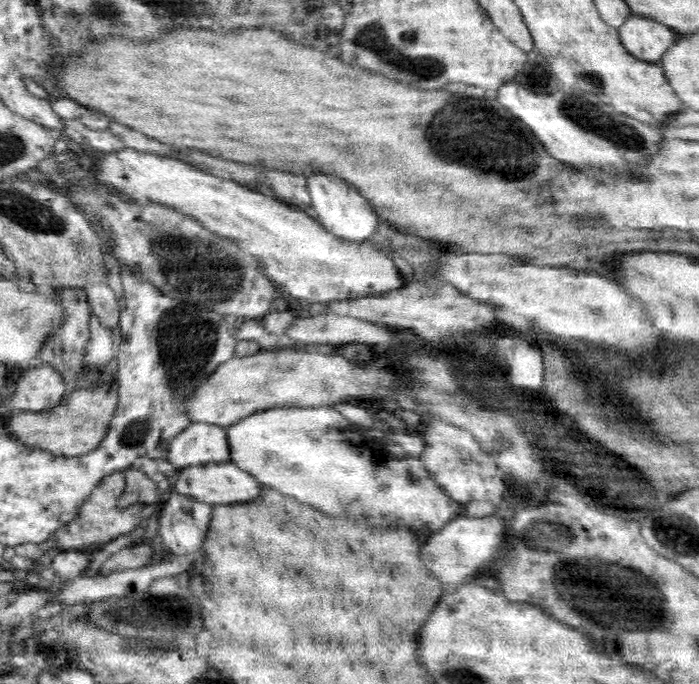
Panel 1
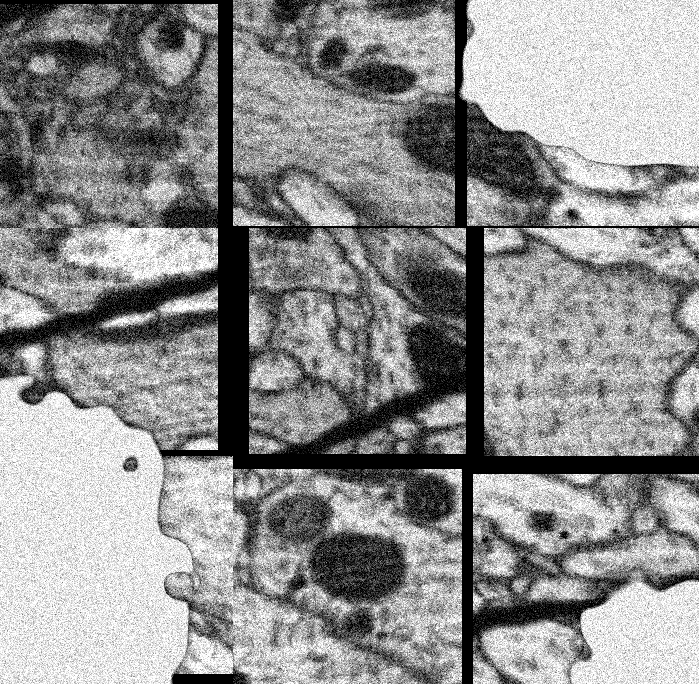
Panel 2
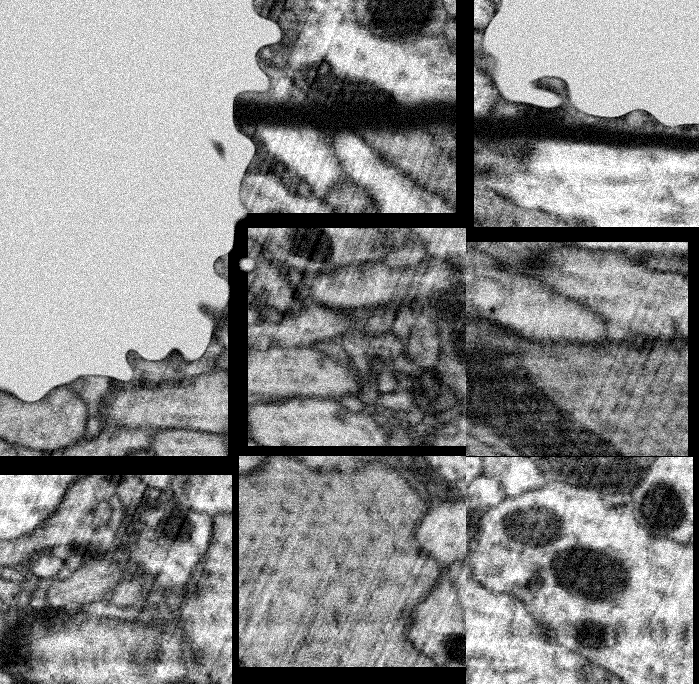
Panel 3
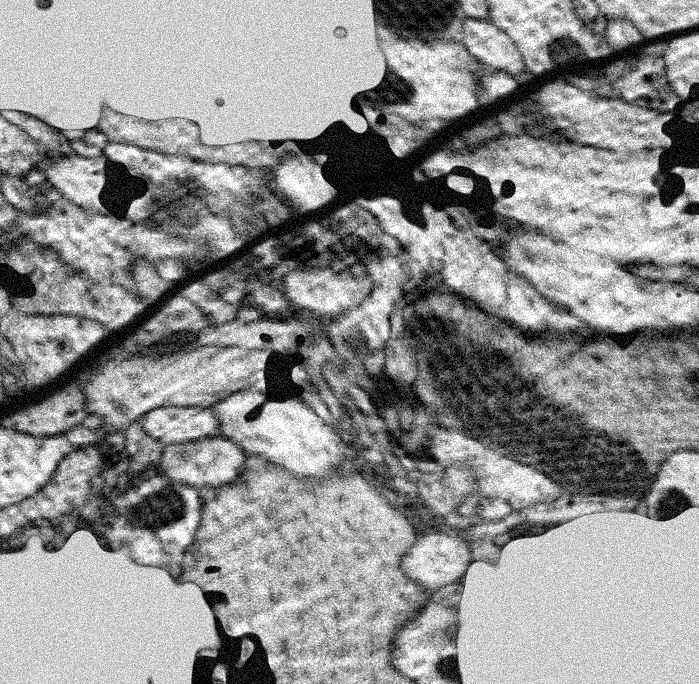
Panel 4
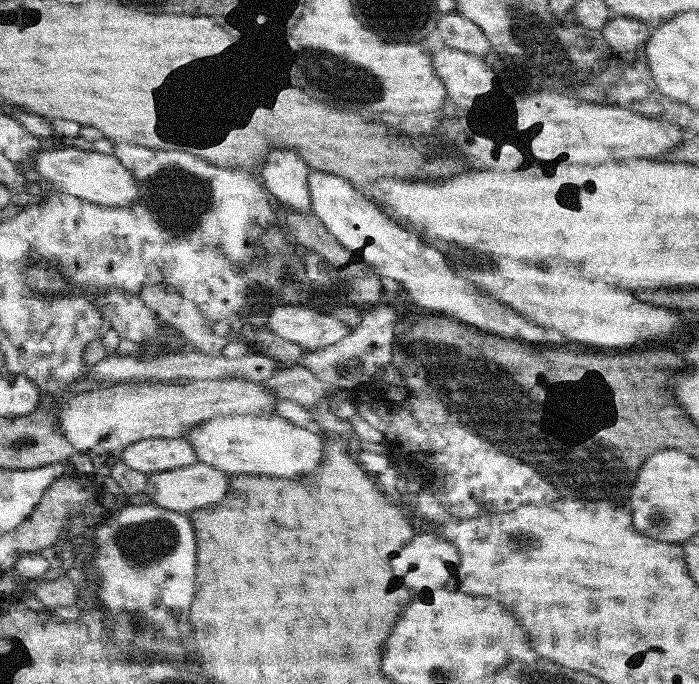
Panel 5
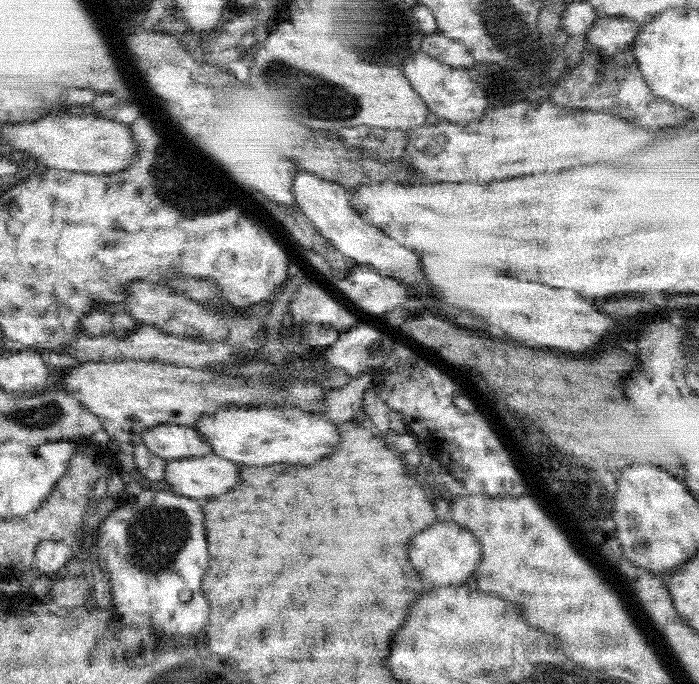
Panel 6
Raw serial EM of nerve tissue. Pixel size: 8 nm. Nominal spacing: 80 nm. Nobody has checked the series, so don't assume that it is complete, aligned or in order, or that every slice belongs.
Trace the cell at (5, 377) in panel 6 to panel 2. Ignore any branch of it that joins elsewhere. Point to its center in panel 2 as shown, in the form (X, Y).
(270, 372)

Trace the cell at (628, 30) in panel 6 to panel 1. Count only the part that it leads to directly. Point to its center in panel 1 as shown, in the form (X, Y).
(649, 40)

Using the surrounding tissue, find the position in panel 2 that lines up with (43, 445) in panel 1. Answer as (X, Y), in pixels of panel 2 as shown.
(281, 425)

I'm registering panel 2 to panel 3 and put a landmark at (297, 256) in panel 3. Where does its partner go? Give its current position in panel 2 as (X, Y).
(527, 534)

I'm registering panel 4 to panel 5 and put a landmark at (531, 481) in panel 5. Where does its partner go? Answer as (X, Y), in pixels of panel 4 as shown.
(539, 482)

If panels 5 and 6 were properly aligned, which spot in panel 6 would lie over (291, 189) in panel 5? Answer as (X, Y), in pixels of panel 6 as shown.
(282, 193)

